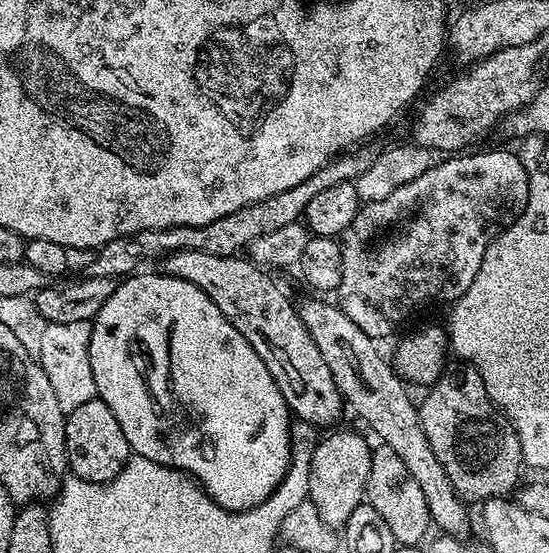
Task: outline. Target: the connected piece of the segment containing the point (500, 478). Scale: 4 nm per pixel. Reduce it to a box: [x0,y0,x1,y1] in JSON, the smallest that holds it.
[419,367,523,503]

